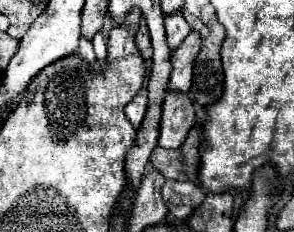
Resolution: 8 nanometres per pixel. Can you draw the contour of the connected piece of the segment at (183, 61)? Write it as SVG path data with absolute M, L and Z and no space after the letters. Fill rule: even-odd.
M190 31L190 35L172 55L172 75L170 75L170 85L168 85L170 91L180 91L180 93L190 91L192 69L194 69L194 61L200 49L202 49L202 37L196 31Z

